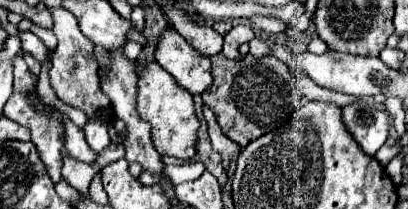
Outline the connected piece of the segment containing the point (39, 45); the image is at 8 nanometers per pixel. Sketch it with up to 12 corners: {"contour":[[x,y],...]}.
{"contour":[[30,31],[20,33],[23,51],[41,66],[49,60],[49,50]]}

